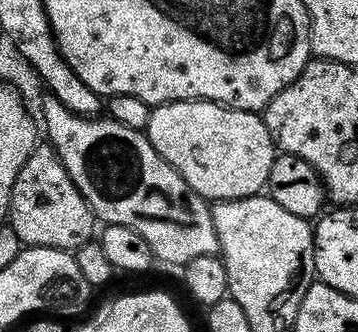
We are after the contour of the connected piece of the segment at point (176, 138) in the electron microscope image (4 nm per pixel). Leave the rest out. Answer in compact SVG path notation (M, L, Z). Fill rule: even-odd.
M163 102L152 110L146 131L150 144L205 200L255 198L267 187L270 164L278 150L263 117L251 110L234 110L219 102Z

